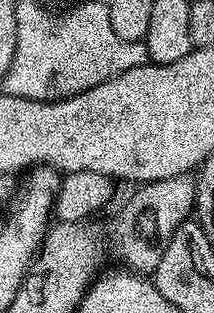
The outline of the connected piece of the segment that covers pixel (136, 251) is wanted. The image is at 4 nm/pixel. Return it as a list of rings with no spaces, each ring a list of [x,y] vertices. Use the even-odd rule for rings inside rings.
[[[184,175],[173,179],[149,181],[138,186],[139,189],[123,205],[123,210],[115,217],[115,226],[111,229],[111,241],[115,244],[117,252],[123,256],[123,261],[128,270],[140,275],[154,274],[157,263],[161,261],[163,247],[166,241],[177,231],[177,227],[192,216],[195,208],[195,177]]]

